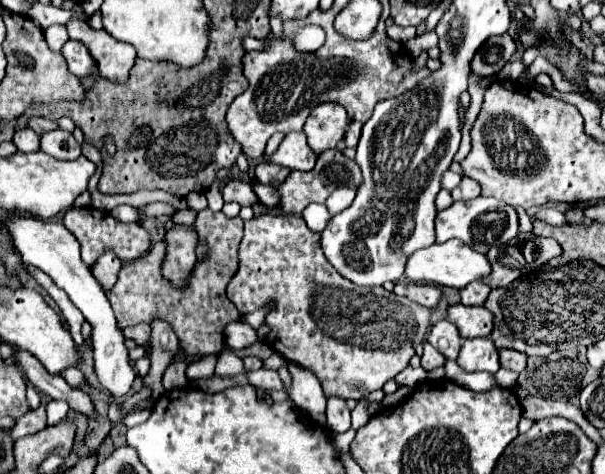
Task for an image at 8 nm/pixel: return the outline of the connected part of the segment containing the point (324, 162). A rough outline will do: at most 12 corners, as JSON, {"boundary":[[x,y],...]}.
{"boundary":[[341,151],[321,153],[311,171],[291,171],[277,209],[301,215],[335,187],[361,185],[361,169]]}

